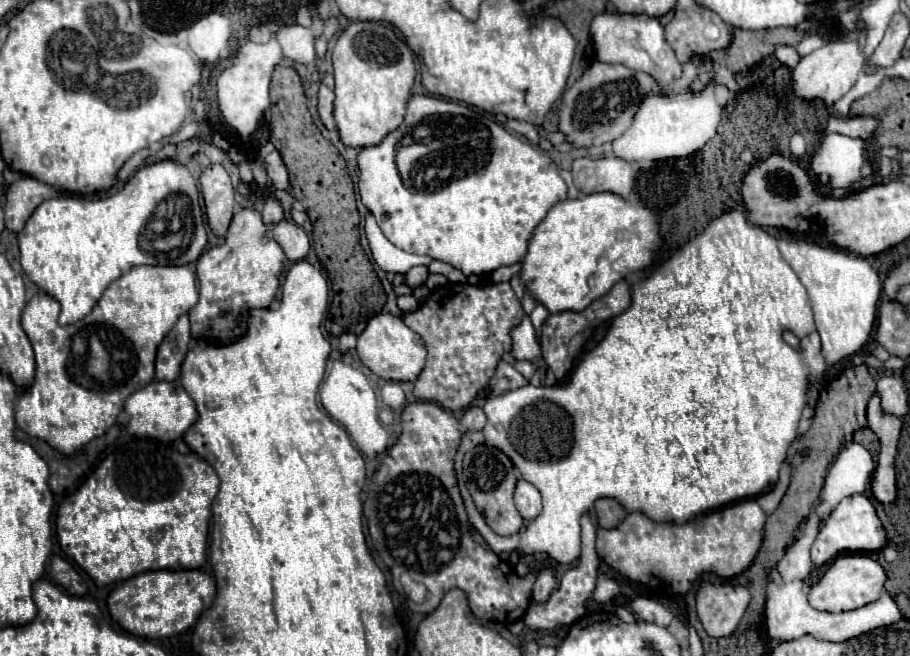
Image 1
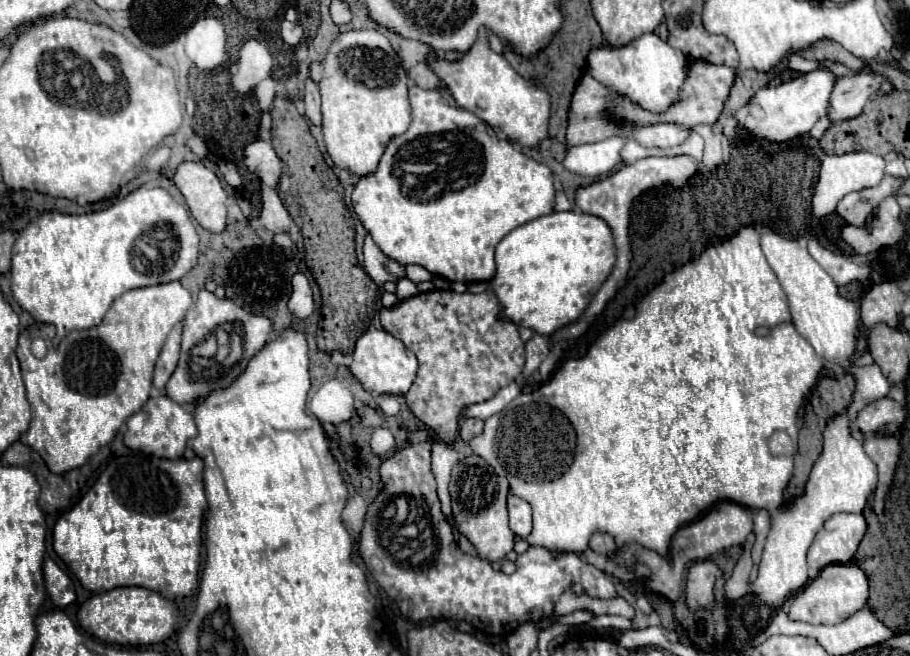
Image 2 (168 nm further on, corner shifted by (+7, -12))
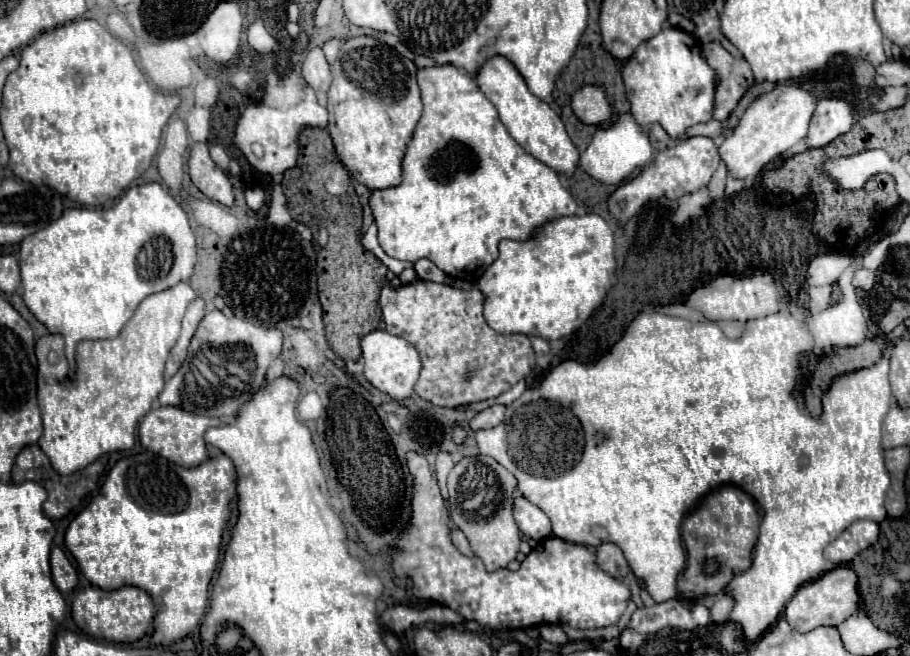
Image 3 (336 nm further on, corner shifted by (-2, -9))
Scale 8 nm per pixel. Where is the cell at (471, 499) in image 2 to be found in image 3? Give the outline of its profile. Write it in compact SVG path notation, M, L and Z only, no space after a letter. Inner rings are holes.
M490 456L462 458L448 474L450 518L460 528L472 552L484 562L488 572L506 568L518 554L520 530L512 518L512 494L516 478Z

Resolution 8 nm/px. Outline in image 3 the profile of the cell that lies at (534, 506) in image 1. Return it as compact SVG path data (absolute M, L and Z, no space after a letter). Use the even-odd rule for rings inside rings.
M518 496L514 500L514 520L520 528L520 532L532 540L546 540L550 530L550 518L532 502L528 502L524 496Z

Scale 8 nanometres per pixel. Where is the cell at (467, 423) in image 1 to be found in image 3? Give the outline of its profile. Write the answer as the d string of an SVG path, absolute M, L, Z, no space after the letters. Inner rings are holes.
M492 404L488 406L486 410L478 412L472 420L470 420L470 428L476 432L476 430L482 430L482 428L494 428L498 426L502 420L504 420L504 412L506 412L506 406L504 404Z

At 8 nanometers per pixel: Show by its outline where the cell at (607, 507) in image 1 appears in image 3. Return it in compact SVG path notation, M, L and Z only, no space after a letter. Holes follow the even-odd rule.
M600 544L596 548L596 562L606 574L610 574L612 578L618 578L618 580L630 572L626 558L616 544Z

